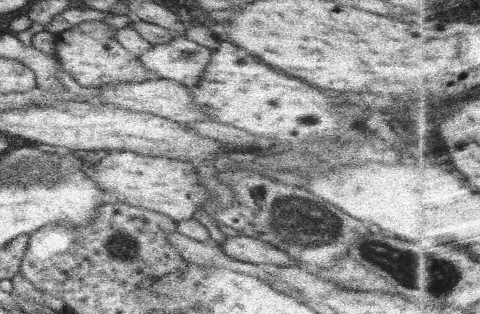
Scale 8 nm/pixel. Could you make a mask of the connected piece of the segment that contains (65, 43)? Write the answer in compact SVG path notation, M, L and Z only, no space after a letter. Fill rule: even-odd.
M84 21L56 35L55 50L62 69L83 87L100 87L107 83L143 83L154 77L135 56L115 41L116 28L103 21Z

